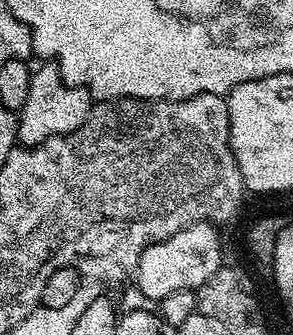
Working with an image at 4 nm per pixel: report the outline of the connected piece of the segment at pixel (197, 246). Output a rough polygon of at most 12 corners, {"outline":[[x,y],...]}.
{"outline":[[217,225],[149,246],[136,285],[152,299],[197,291],[223,269]]}

